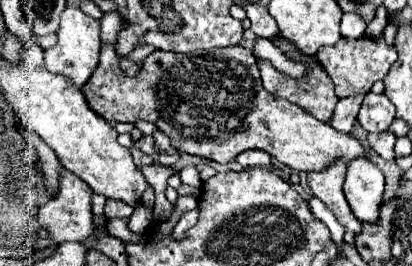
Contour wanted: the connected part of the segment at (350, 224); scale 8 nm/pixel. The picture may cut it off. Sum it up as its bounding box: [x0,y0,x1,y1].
[308,161,362,235]

